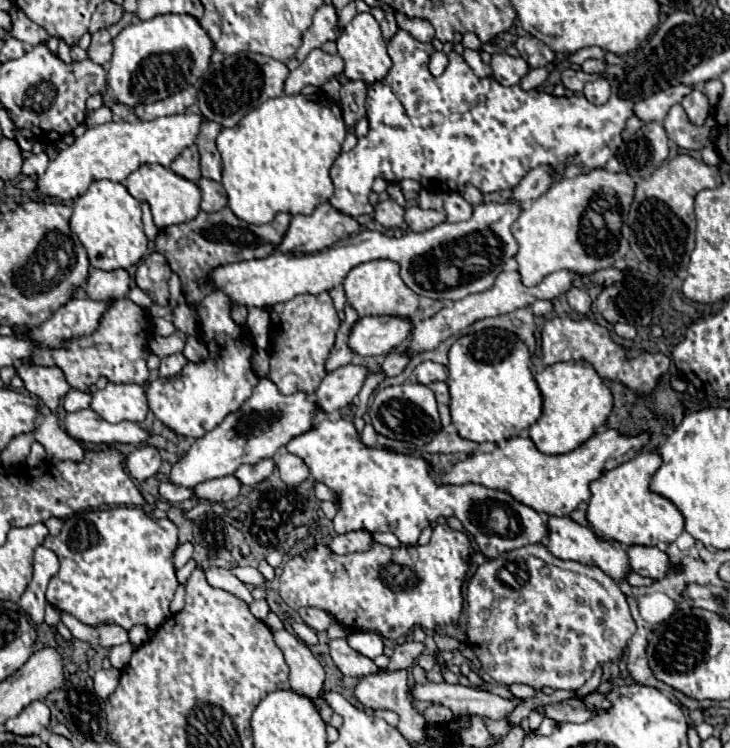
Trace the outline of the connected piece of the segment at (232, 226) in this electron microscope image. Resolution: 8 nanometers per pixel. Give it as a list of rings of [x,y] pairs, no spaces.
[[[222,208],[222,210],[210,212],[210,214],[200,212],[194,222],[176,224],[176,226],[168,226],[168,228],[160,230],[154,240],[154,250],[160,252],[166,258],[172,272],[176,272],[180,276],[184,298],[192,304],[198,304],[198,302],[202,302],[202,298],[206,294],[210,294],[214,290],[214,286],[210,286],[206,282],[214,268],[232,264],[232,262],[270,256],[280,246],[286,230],[290,226],[290,220],[292,220],[292,214],[282,212],[272,222],[256,226],[256,224],[248,224],[248,222],[242,222],[240,218],[236,218],[230,208]]]

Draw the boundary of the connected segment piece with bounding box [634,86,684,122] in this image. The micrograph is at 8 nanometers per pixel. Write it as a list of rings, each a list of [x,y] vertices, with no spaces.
[[[670,86],[668,90],[660,90],[656,94],[652,94],[650,98],[638,102],[634,106],[634,112],[638,118],[642,118],[644,122],[662,122],[666,112],[670,110],[670,106],[682,102],[684,98],[684,88],[682,86]]]

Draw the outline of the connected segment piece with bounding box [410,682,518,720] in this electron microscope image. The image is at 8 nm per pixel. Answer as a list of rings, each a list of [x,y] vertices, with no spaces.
[[[428,682],[428,684],[414,684],[410,688],[410,696],[414,700],[426,700],[434,704],[442,704],[454,712],[454,716],[462,714],[480,714],[492,720],[502,720],[514,710],[514,702],[518,700],[504,700],[490,692],[478,692],[468,686],[452,686],[448,682]]]

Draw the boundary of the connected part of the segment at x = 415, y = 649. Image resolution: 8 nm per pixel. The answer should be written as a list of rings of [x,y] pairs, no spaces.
[[[404,642],[404,644],[398,644],[394,648],[394,654],[392,654],[392,660],[388,664],[388,670],[394,670],[394,666],[400,668],[410,668],[418,656],[424,652],[424,642]]]

